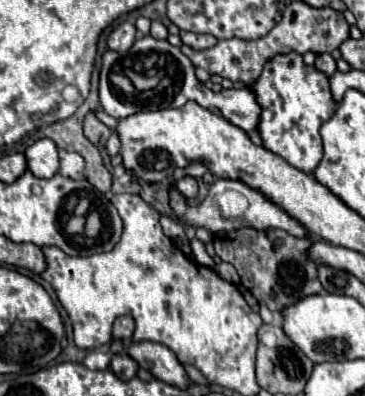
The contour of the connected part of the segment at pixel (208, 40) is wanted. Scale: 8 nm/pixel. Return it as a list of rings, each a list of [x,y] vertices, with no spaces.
[[[180,32],[180,38],[184,44],[196,48],[196,50],[206,50],[206,48],[212,48],[218,40],[212,36],[212,34],[196,34],[196,32]]]

